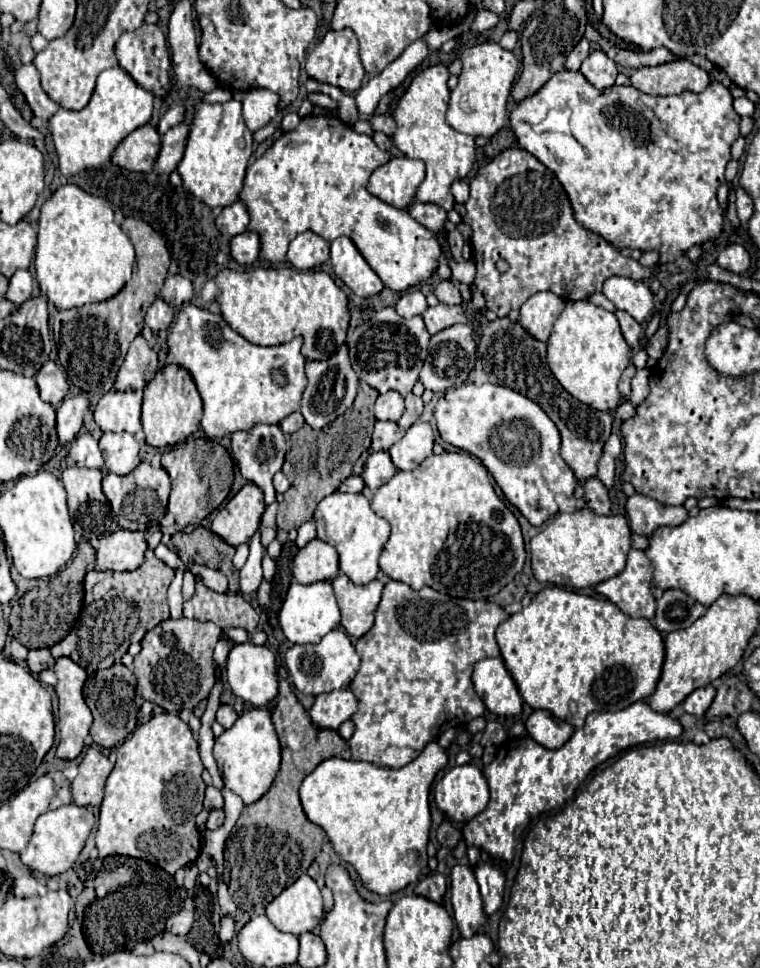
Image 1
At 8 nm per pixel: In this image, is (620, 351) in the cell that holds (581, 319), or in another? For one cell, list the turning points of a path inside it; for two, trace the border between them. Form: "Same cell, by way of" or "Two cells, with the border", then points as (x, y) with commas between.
Same cell, by way of (614, 356)

